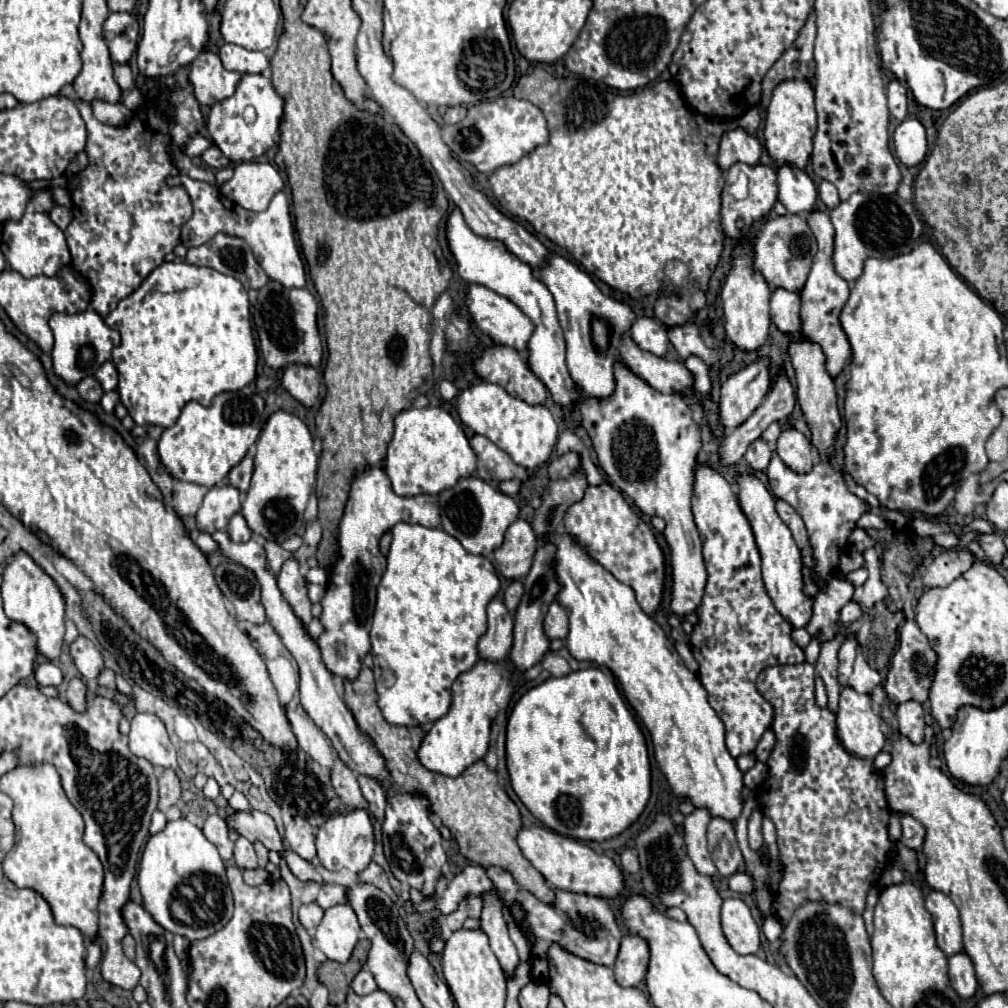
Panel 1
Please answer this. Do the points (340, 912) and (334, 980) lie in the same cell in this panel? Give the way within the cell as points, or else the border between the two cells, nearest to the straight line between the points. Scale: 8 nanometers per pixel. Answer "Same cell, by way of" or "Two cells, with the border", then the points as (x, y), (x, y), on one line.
Two cells, with the border (328, 959), (340, 963), (348, 962), (349, 958), (352, 956), (355, 946), (357, 945), (357, 942), (362, 937)

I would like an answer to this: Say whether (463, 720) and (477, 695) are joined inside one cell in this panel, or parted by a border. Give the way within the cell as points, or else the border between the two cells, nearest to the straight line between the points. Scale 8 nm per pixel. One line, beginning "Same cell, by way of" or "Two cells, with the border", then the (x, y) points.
Same cell, by way of (466, 705)

